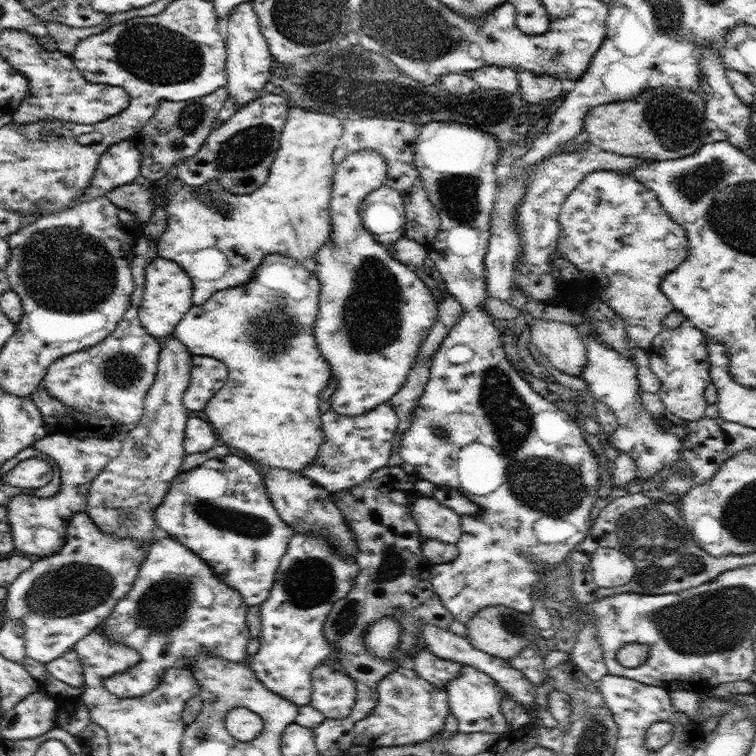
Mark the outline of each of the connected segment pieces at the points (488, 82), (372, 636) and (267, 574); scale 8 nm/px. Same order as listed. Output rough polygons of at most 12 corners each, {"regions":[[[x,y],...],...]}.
{"regions":[[[484,66],[470,75],[478,88],[516,94],[513,68]],[[392,616],[376,620],[364,636],[368,651],[388,659],[400,630]],[[228,454],[176,476],[158,528],[248,606],[293,528]]]}

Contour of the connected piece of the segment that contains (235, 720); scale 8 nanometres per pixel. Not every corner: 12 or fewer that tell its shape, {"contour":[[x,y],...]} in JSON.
{"contour":[[246,707],[226,715],[228,732],[240,742],[254,740],[263,719]]}

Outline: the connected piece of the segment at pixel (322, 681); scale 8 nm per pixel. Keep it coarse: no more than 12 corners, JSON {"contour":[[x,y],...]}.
{"contour":[[323,663],[312,672],[309,705],[347,718],[356,680]]}

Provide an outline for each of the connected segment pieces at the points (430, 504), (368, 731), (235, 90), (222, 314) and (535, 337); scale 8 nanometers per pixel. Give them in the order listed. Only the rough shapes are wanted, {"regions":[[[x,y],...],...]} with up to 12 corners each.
{"regions":[[[432,497],[411,512],[422,540],[456,544],[462,516]],[[397,667],[377,684],[354,745],[416,744],[443,735],[447,691]],[[253,2],[228,19],[227,82],[237,110],[274,73]],[[270,253],[174,328],[228,368],[202,415],[304,470],[332,376],[314,269]],[[533,317],[530,342],[554,368],[582,378],[577,327]]]}

